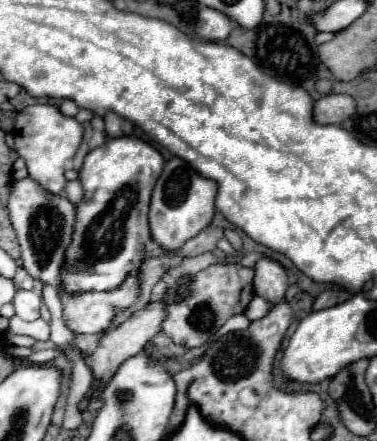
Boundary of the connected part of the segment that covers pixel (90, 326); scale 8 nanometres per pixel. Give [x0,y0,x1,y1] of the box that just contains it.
[60,272,138,334]

